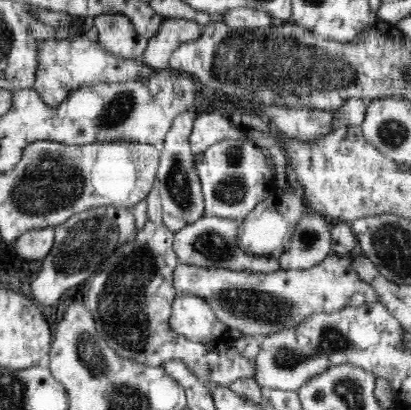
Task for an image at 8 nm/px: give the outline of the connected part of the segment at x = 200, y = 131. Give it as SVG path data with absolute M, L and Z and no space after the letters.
M203 110L197 114L190 134L190 146L197 162L202 158L204 150L224 139L250 140L250 136L247 132L234 128L229 119L218 110Z

